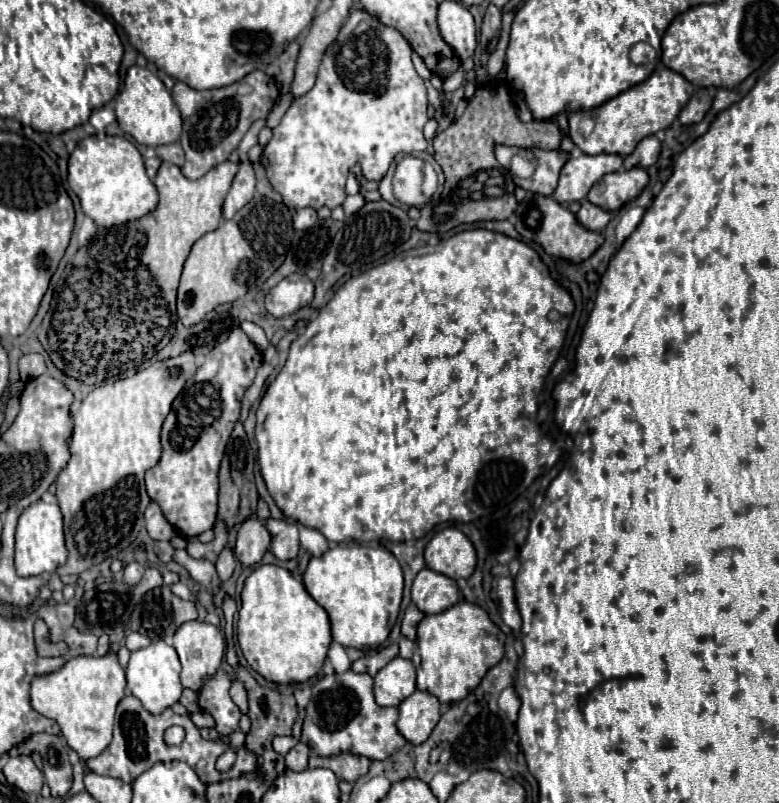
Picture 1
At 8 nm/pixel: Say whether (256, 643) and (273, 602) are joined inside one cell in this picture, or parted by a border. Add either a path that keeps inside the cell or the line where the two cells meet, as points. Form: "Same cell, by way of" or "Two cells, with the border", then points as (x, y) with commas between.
Same cell, by way of (268, 623)

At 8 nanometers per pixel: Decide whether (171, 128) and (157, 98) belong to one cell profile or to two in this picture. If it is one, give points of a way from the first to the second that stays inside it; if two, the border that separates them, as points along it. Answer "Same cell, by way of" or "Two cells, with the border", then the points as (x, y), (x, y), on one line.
Same cell, by way of (167, 110)

